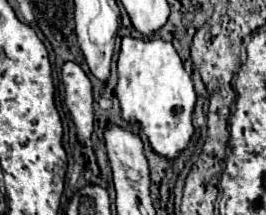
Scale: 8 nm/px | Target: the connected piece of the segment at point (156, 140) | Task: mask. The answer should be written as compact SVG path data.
M123 37L121 53L117 61L119 81L117 97L121 103L123 119L131 125L137 125L143 135L149 137L149 143L155 153L175 159L181 149L187 147L193 135L193 107L195 91L189 73L183 69L183 63L171 41L161 37Z

